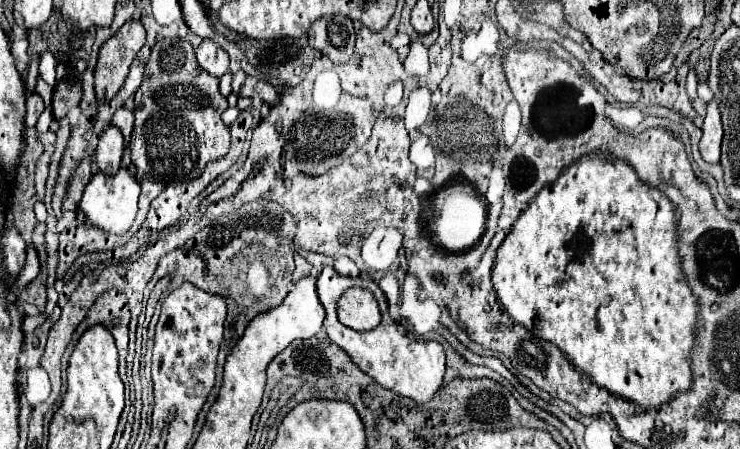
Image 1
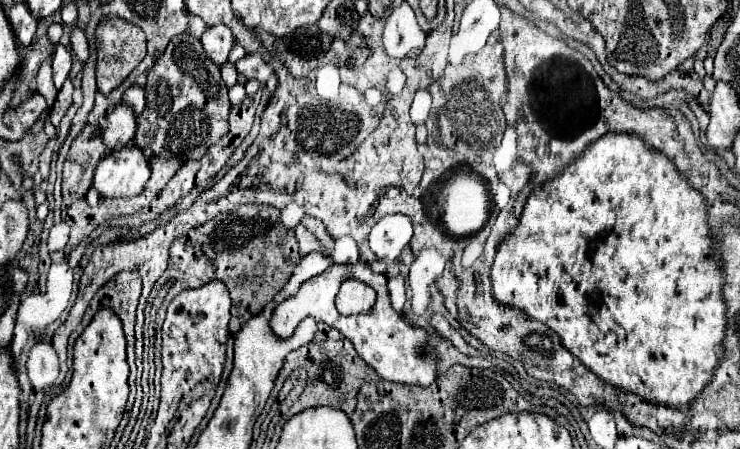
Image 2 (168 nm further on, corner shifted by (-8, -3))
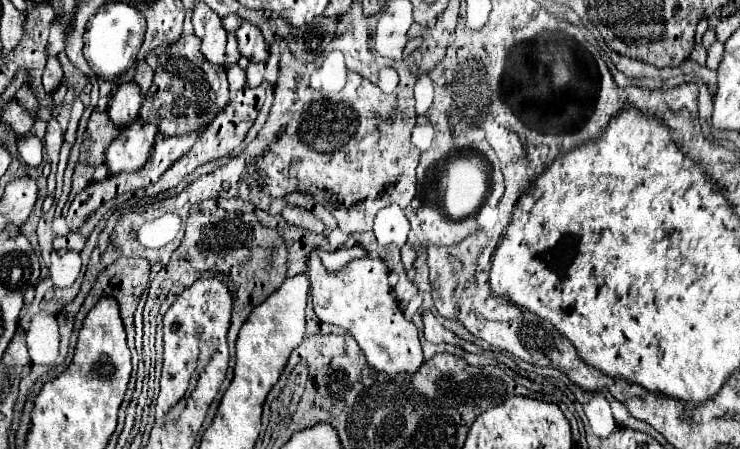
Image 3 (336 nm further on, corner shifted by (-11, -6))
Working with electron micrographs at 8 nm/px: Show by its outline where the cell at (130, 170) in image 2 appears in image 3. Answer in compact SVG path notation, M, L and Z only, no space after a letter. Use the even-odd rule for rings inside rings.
M135 118L129 126L121 128L119 136L105 152L109 174L137 172L147 162L155 136L157 124L147 124L141 118Z

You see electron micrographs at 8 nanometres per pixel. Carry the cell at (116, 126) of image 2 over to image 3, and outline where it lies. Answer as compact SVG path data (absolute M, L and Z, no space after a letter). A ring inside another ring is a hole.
M123 82L117 86L117 90L113 92L111 104L109 104L109 116L113 124L119 124L119 128L123 128L123 124L131 124L131 120L135 120L135 116L139 116L139 108L141 108L143 96L141 90L137 86L137 82Z

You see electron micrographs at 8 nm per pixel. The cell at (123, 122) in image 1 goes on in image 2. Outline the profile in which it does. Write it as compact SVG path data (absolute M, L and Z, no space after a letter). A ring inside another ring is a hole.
M132 85L132 87L124 93L122 103L130 105L130 109L134 109L134 115L138 117L138 115L144 111L144 89L138 87L138 85Z

